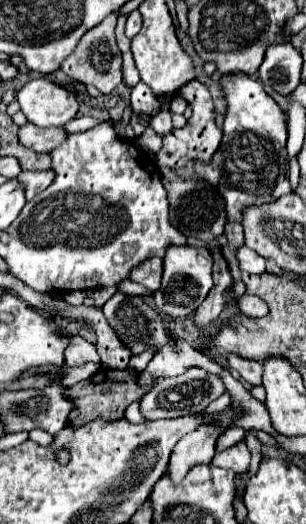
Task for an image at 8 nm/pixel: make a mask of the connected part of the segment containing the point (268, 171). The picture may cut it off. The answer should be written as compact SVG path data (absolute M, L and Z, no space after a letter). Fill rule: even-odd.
M222 74L220 76L222 94L226 100L226 116L224 116L224 128L222 128L222 142L214 156L208 162L194 160L194 172L214 186L220 196L226 202L226 216L228 222L242 222L244 208L248 206L262 206L268 202L278 200L284 194L290 194L290 182L288 178L288 164L286 164L286 114L280 110L280 106L264 92L264 86L258 80L252 80L246 74Z

